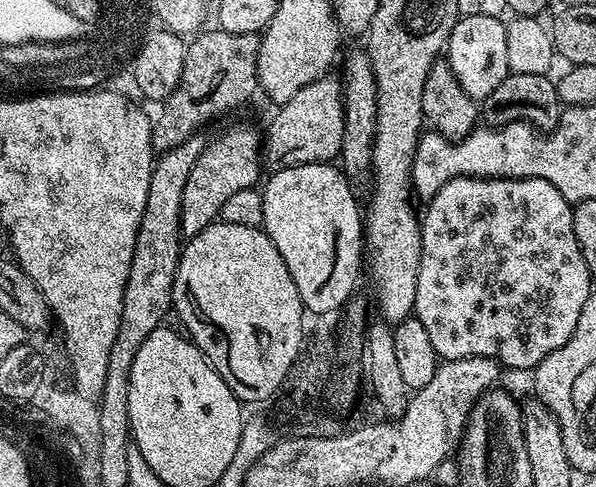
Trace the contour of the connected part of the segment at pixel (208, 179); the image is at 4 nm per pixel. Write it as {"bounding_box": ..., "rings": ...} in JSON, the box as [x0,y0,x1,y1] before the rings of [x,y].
{"bounding_box":[181,126,262,239],"rings":[[[232,126],[213,142],[209,141],[198,160],[194,160],[194,168],[190,168],[190,176],[186,176],[186,188],[182,188],[181,235],[185,239],[193,238],[217,221],[228,197],[234,196],[234,192],[251,190],[261,181],[260,166],[262,170],[262,134],[252,126]]]}

